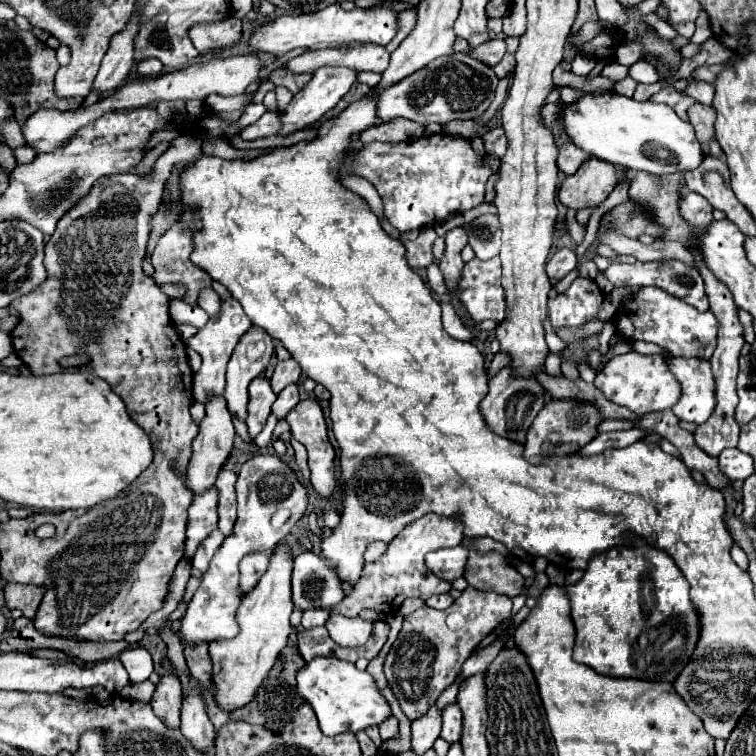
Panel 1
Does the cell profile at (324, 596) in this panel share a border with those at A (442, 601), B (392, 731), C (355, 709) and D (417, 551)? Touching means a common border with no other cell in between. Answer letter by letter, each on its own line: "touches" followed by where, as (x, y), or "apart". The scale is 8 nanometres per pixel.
A: apart
B: apart
C: apart
D: touches (338, 603)

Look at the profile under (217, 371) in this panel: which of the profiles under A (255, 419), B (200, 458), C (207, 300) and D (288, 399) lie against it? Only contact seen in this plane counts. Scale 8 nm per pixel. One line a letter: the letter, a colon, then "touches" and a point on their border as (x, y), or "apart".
A: apart
B: touches (213, 395)
C: touches (218, 310)
D: apart

